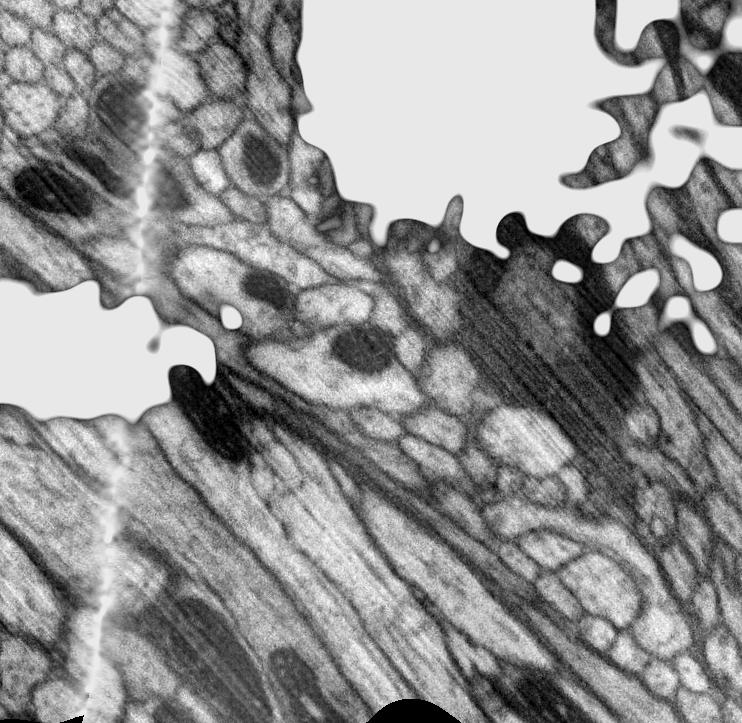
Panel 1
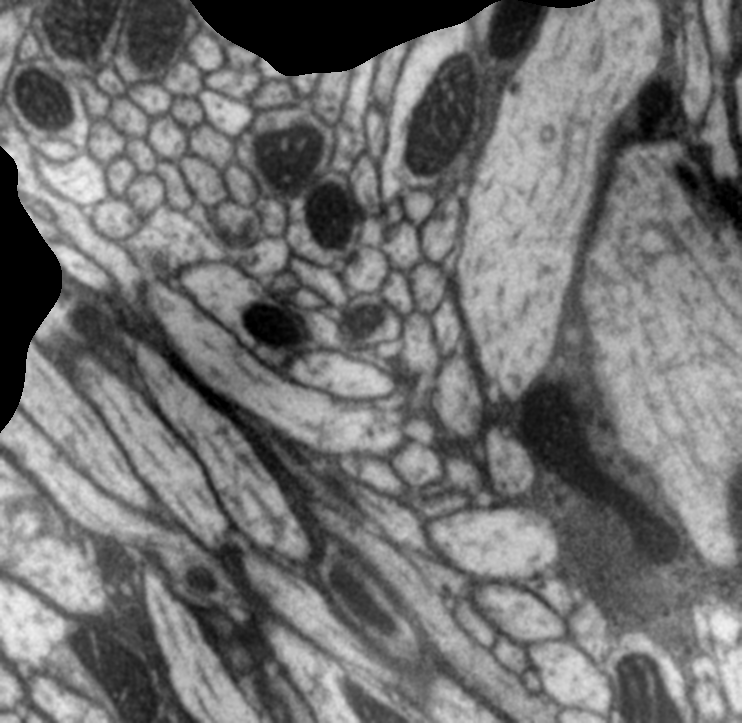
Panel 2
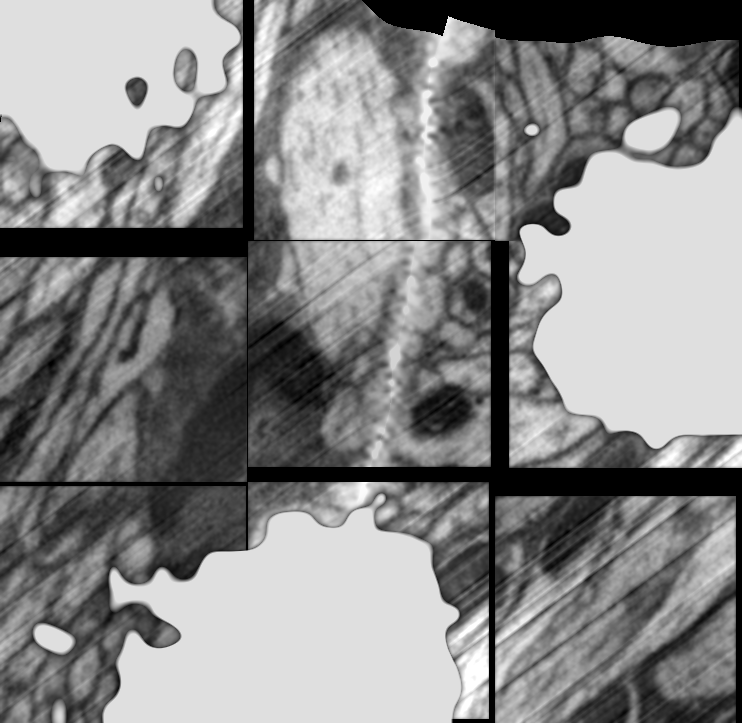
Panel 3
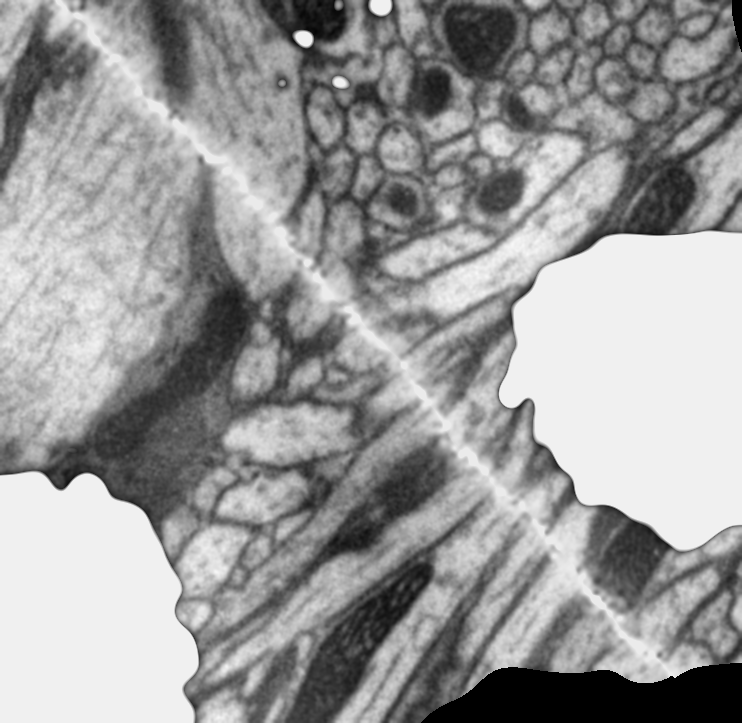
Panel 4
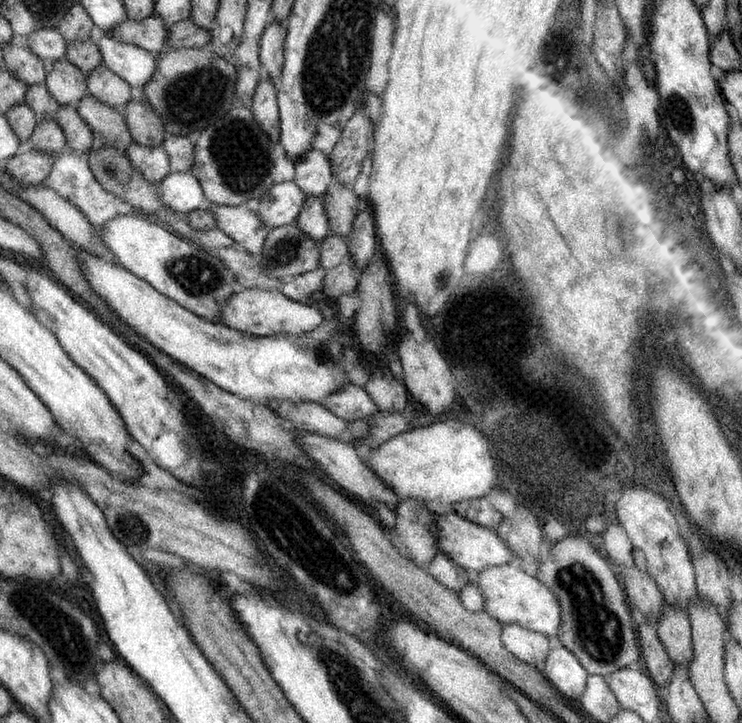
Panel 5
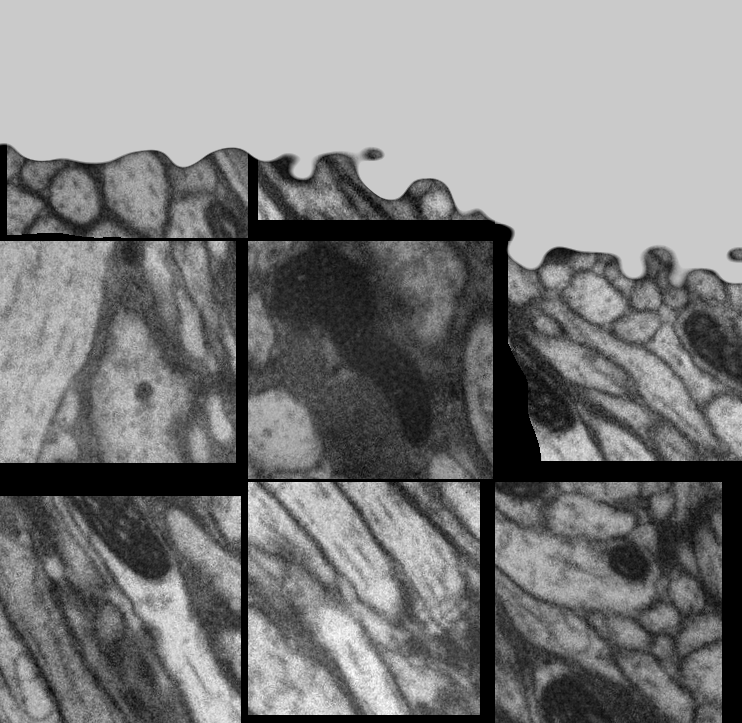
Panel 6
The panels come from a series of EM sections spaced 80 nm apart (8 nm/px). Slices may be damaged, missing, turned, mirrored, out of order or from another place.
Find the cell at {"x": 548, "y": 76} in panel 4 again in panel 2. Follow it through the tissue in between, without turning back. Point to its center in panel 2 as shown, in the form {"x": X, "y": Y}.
{"x": 205, "y": 183}

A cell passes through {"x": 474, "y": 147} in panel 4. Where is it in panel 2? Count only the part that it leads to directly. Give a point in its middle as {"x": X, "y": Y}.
{"x": 322, "y": 280}

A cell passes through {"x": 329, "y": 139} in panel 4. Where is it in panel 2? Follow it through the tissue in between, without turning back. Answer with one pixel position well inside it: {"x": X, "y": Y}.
{"x": 438, "y": 234}

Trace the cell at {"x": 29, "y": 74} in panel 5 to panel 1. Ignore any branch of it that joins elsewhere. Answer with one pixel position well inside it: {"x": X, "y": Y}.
{"x": 28, "y": 4}

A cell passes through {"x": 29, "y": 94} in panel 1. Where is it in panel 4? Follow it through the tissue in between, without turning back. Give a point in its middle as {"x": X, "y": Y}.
{"x": 682, "y": 60}

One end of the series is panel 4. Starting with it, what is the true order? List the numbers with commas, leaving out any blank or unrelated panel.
4, 2, 5, 6, 3, 1

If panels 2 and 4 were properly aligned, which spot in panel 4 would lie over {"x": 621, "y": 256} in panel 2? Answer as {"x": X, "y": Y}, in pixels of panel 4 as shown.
{"x": 146, "y": 145}

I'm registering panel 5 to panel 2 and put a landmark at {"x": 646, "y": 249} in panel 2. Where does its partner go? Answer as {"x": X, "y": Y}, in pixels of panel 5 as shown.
{"x": 549, "y": 164}

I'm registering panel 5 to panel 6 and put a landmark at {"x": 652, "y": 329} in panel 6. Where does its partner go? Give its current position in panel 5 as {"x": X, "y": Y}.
{"x": 57, "y": 161}

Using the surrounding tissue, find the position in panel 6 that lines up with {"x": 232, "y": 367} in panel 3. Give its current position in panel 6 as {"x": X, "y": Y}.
{"x": 379, "y": 248}

